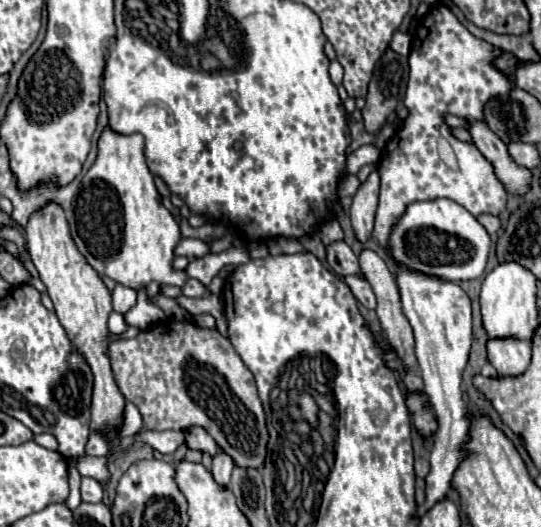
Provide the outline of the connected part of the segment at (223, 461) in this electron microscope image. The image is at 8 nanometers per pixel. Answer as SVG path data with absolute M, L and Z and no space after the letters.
M221 450L213 456L213 478L221 484L221 486L229 486L229 480L231 480L231 470L233 470L235 462L231 462L231 456L229 454L223 454Z

